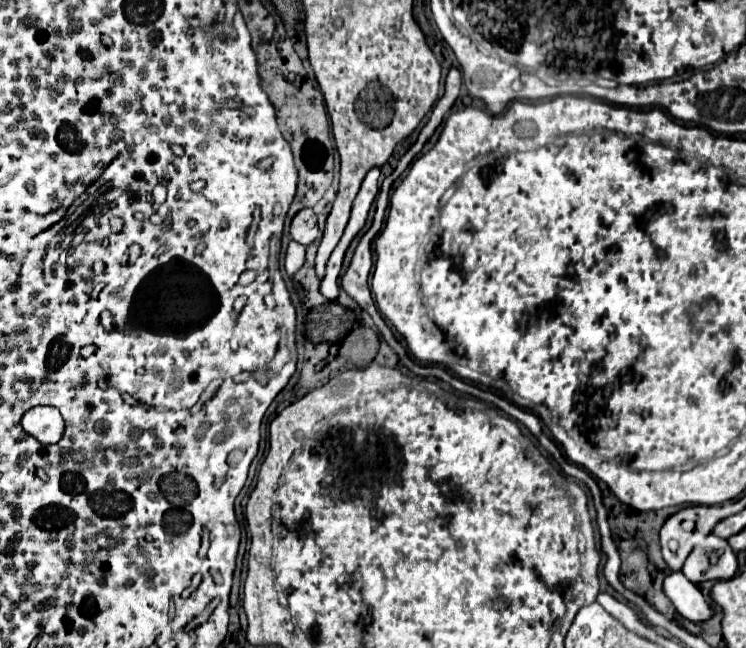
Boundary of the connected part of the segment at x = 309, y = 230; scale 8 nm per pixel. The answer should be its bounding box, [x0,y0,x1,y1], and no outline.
[291,208,317,246]

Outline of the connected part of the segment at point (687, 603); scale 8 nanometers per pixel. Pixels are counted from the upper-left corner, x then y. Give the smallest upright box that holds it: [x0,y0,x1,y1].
[663,572,713,622]

